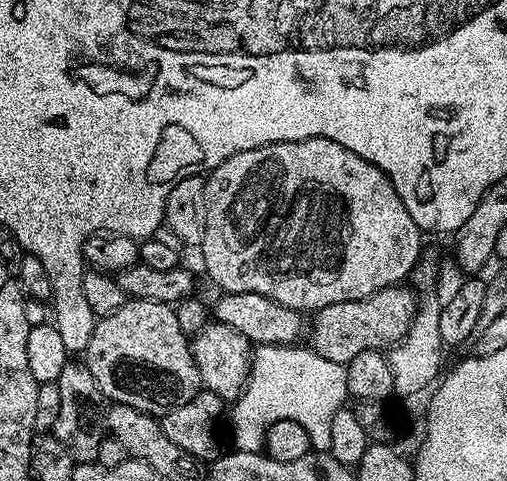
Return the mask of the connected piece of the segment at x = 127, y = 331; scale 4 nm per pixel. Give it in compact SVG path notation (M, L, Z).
M129 299L121 308L114 310L114 314L99 317L93 323L90 342L84 345L82 362L90 374L94 374L98 390L102 390L109 401L134 406L149 414L169 412L174 406L182 406L182 402L190 402L194 394L202 391L190 338L182 326L178 326L176 309L171 304Z

